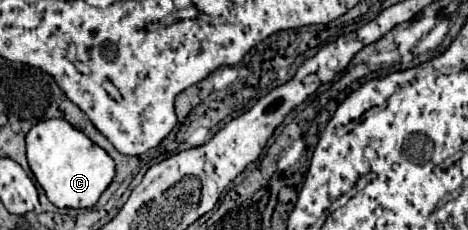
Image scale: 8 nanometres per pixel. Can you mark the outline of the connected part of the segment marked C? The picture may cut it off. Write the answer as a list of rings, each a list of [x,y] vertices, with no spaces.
[[[45,119],[29,129],[27,161],[37,183],[55,207],[93,207],[115,177],[115,163],[107,151],[97,147],[97,143],[71,123],[65,123],[65,119]]]

